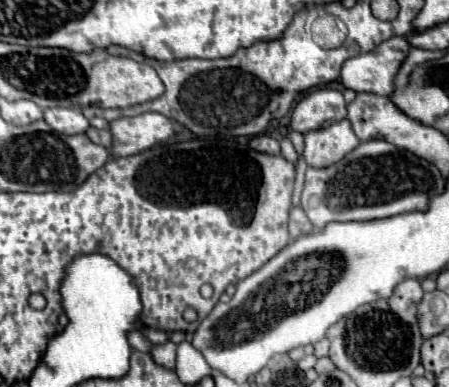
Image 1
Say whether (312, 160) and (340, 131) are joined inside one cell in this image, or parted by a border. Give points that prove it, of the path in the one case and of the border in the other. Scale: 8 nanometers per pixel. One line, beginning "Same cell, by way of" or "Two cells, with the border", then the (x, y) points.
Same cell, by way of (336, 153)

